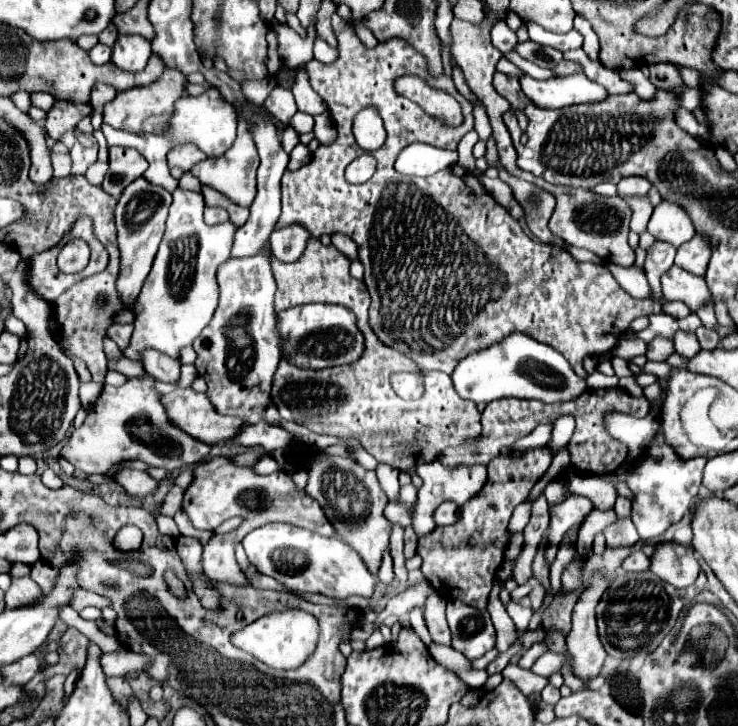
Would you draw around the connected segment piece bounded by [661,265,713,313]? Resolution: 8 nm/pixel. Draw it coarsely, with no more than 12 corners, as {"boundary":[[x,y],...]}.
{"boundary":[[671,267],[663,297],[683,301],[693,313],[713,305],[703,277]]}

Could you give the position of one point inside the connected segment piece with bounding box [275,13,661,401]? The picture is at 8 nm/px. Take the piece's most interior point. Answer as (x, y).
(427, 302)

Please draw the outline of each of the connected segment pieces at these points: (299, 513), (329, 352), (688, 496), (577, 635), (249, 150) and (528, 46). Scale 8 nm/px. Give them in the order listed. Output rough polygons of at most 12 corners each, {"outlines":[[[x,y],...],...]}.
{"outlines":[[[229,457],[193,469],[183,511],[215,531],[281,521],[333,537],[287,473],[263,477]],[[339,305],[279,313],[283,357],[303,369],[355,363],[365,337]],[[651,441],[627,483],[641,539],[665,533],[699,495],[701,467]],[[603,577],[579,597],[567,651],[573,675],[587,683],[607,657],[595,607],[607,587]],[[249,125],[221,157],[191,169],[233,203],[249,207],[257,193],[257,149]],[[519,43],[517,53],[539,67],[553,69],[563,53],[537,45]]]}

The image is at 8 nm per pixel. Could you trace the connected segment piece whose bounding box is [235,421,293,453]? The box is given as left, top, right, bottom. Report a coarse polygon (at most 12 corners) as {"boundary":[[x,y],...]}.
{"boundary":[[265,421],[247,425],[235,441],[269,453],[291,445],[293,437]]}

